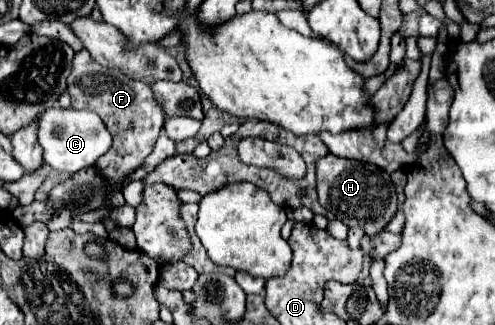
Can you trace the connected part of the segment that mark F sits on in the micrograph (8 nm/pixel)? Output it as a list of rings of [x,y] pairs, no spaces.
[[[80,50],[74,56],[74,66],[68,76],[68,94],[72,98],[72,108],[94,110],[110,130],[114,142],[110,150],[98,158],[96,166],[108,178],[108,182],[118,188],[138,166],[142,166],[144,158],[154,148],[154,142],[164,126],[162,108],[158,102],[154,102],[152,90],[146,82],[136,82],[120,70],[98,66],[88,50]]]

